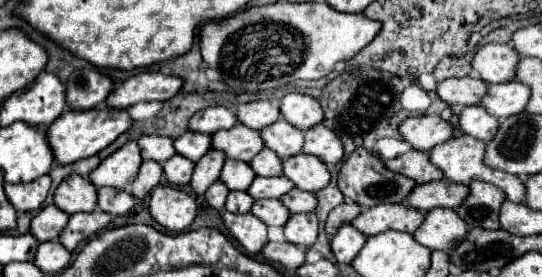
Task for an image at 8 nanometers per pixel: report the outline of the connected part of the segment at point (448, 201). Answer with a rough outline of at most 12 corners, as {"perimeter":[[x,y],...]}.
{"perimeter":[[449,180],[417,186],[409,206],[459,208],[467,186]]}

